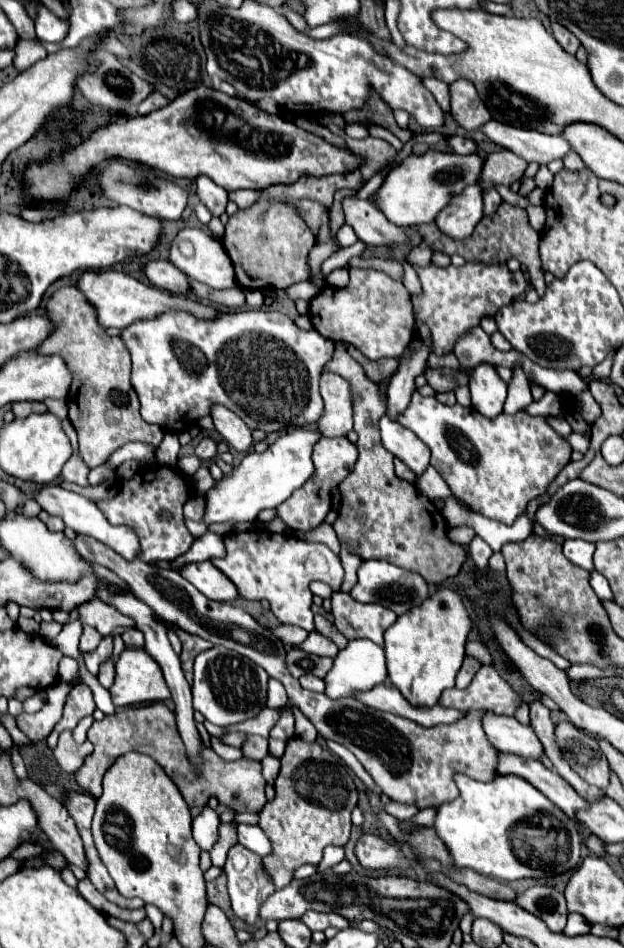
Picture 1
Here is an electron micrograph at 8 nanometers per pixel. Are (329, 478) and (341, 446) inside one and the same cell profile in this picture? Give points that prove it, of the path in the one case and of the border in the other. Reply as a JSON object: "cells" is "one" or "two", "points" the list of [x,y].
{"cells":"one","points":[[332,458]]}

